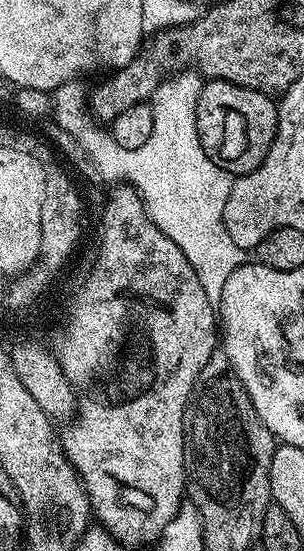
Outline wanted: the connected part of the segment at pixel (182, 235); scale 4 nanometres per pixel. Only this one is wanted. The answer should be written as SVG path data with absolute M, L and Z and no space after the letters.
M181 69L170 75L173 76L162 78L153 90L151 137L147 137L137 151L118 153L106 159L103 169L131 185L140 195L149 220L183 249L183 257L191 261L191 269L195 269L203 293L217 305L221 302L227 277L243 262L242 249L231 241L223 221L223 209L233 188L233 179L207 157L199 141L197 94L203 86L202 78L193 69Z

